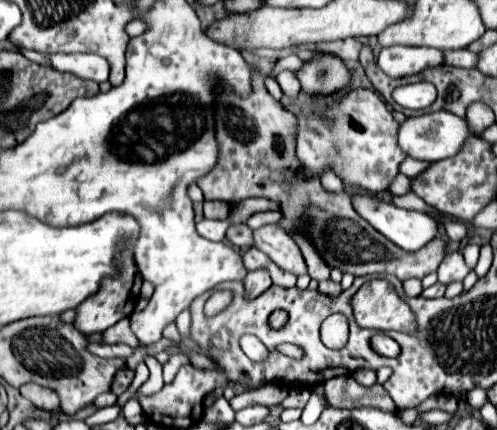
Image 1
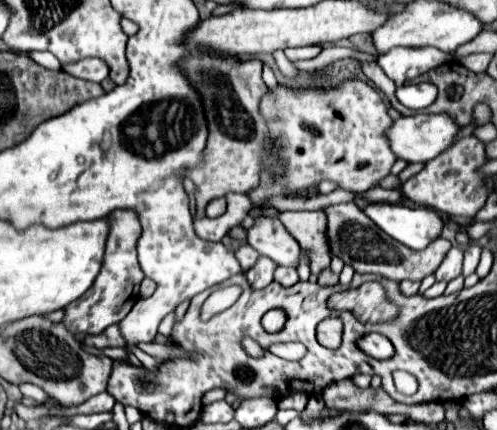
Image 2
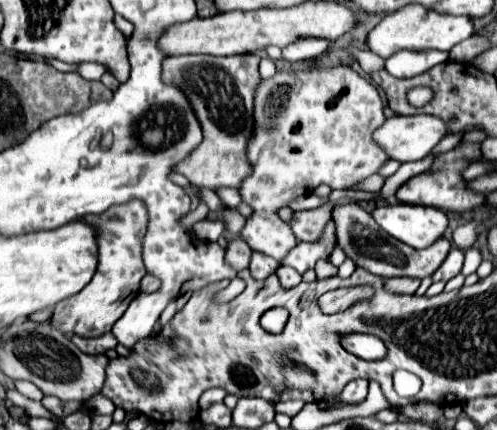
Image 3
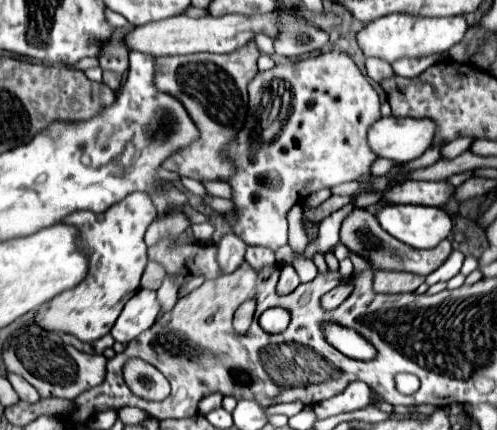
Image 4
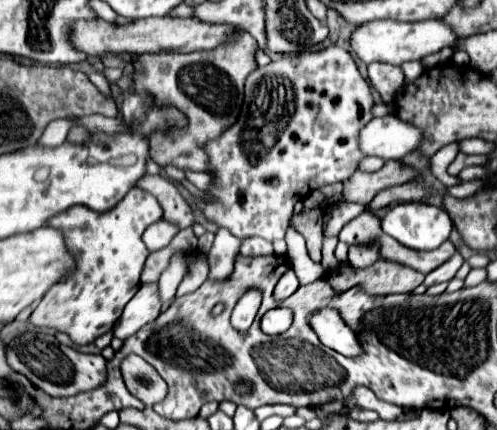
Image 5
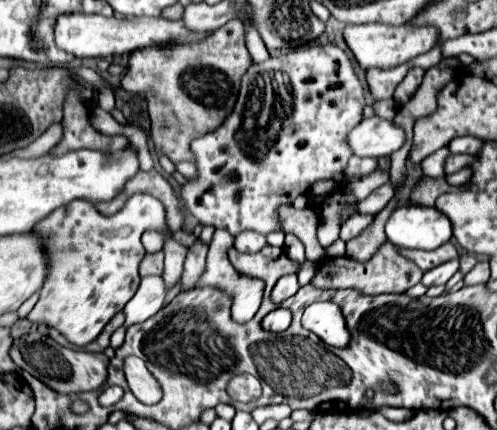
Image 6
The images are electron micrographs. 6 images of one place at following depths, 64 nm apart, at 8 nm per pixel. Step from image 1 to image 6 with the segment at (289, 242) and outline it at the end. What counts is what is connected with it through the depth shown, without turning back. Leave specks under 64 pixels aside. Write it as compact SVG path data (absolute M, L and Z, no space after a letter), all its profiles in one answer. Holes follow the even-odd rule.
M302 46L262 64L252 64L242 78L234 112L218 130L194 140L190 146L196 156L198 180L182 186L180 198L186 210L194 214L200 224L224 228L232 236L246 230L264 236L282 232L278 216L282 206L292 206L294 198L310 192L314 182L332 180L338 174L344 174L346 164L352 158L348 132L364 120L364 108L366 90L358 80L350 58L338 46ZM258 98L270 98L266 100L270 104L258 104Z

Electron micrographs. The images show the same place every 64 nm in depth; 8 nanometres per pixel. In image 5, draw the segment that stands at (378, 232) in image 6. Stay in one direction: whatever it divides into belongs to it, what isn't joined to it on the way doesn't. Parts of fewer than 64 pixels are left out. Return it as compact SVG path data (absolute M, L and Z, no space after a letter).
M372 244L372 246L350 246L350 252L348 252L348 260L354 268L368 268L374 264L374 260L378 258L378 246Z

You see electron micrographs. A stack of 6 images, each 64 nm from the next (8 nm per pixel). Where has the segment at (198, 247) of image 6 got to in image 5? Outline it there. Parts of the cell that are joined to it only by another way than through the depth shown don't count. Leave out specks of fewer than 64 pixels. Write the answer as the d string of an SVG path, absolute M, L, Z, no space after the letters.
M196 262L196 264L188 270L188 274L184 276L184 280L180 282L180 286L178 286L178 296L188 294L188 292L194 292L206 278L208 278L208 268L206 268L206 264L204 264L204 262Z

